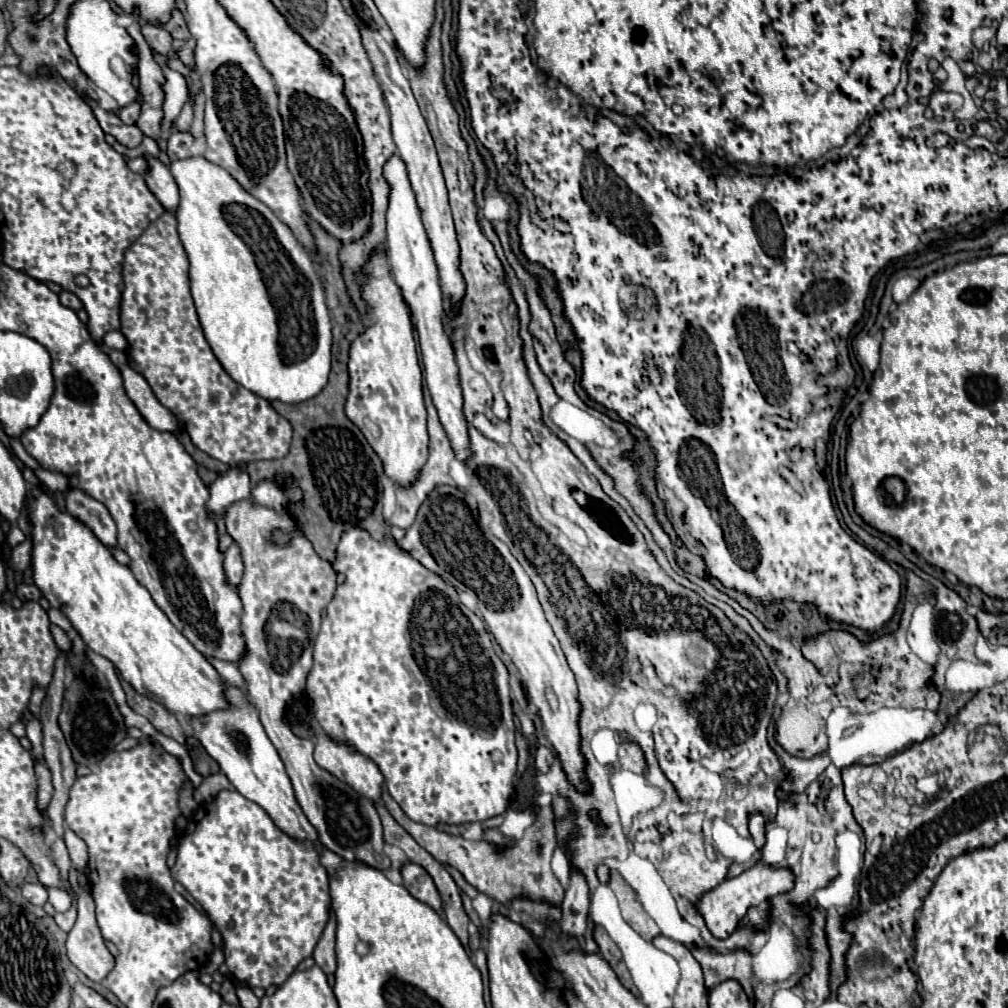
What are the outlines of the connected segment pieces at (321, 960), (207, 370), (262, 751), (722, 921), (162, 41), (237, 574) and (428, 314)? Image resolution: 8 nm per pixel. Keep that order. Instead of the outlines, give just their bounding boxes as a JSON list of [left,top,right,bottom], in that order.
[[313,909,337,973],[119,211,291,467],[189,685,319,845],[695,863,793,939],[143,25,171,55],[223,543,243,589],[383,153,469,459]]

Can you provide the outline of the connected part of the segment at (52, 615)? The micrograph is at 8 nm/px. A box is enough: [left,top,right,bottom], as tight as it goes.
[47,608,72,633]

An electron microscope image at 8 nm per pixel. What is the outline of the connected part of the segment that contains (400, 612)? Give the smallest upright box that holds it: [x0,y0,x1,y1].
[307,529,517,825]

